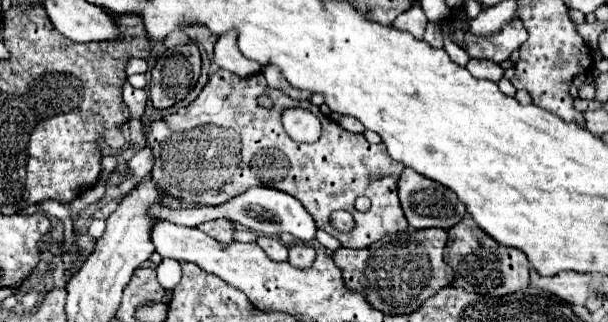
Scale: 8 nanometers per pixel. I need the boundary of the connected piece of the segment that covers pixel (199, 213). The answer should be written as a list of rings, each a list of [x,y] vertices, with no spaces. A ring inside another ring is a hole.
[[[249,187],[245,193],[217,207],[187,207],[187,209],[169,209],[169,207],[159,209],[157,207],[155,213],[159,215],[159,219],[167,219],[167,221],[173,221],[177,225],[187,225],[187,227],[197,227],[203,221],[213,221],[213,219],[223,217],[223,219],[229,219],[237,227],[251,229],[261,235],[279,235],[285,231],[303,243],[311,241],[317,231],[313,217],[305,211],[305,207],[295,197],[289,197],[285,191],[279,191],[275,187]]]

